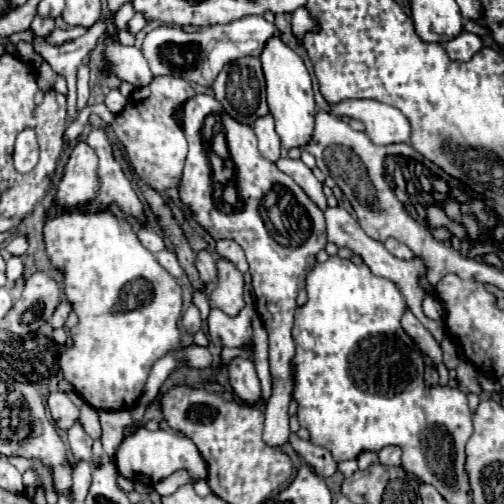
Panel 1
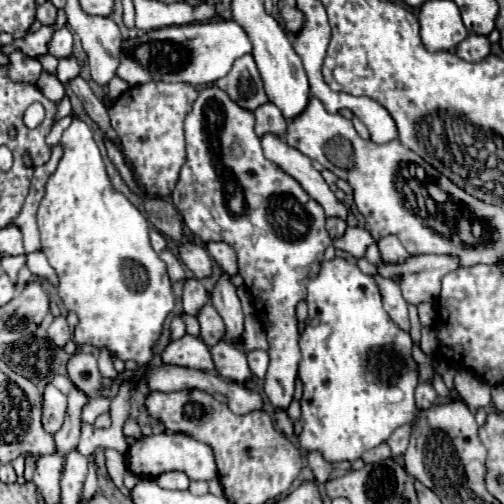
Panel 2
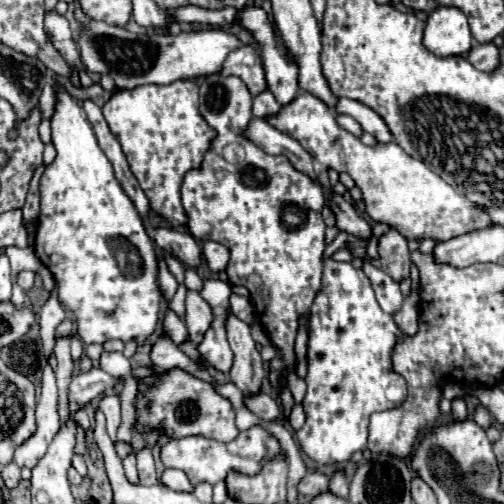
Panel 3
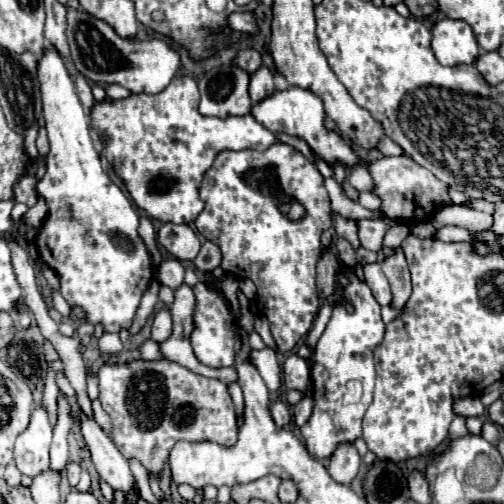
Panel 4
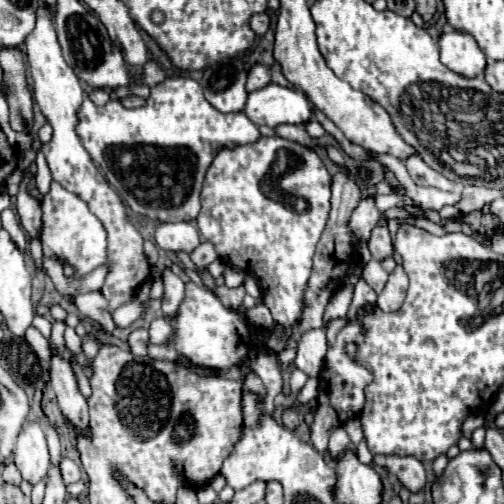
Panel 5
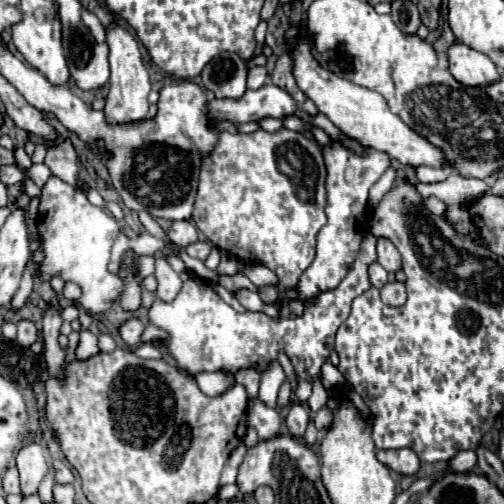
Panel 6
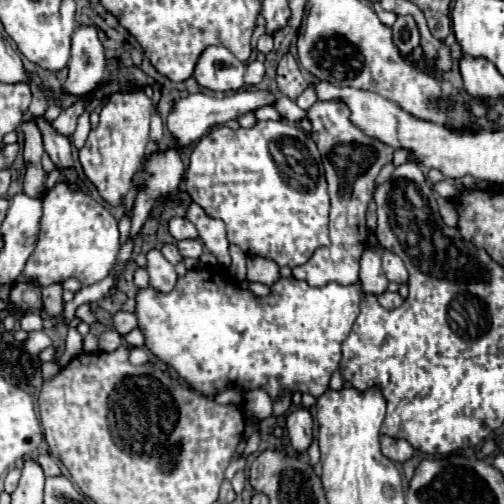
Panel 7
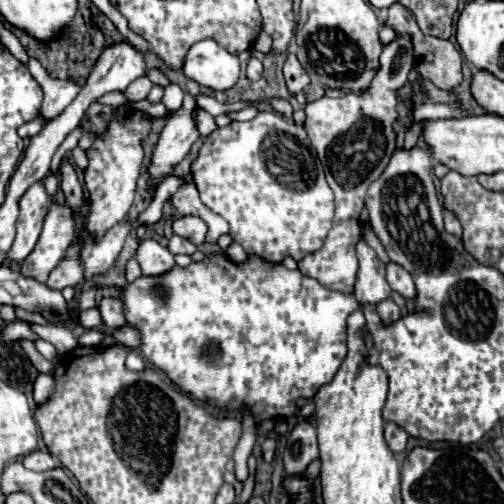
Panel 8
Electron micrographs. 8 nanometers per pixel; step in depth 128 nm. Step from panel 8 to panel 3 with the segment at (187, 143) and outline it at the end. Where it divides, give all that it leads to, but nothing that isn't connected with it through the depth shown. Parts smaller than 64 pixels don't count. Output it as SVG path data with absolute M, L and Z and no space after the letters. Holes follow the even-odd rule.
M298 92L298 96L284 104L278 114L266 116L264 120L276 130L298 140L322 168L348 172L364 194L364 204L370 218L396 228L406 240L422 240L424 236L430 236L444 242L452 236L472 232L472 228L484 228L484 224L492 222L482 208L474 206L466 196L454 192L450 184L444 184L440 176L436 176L422 160L408 156L396 142L370 148L354 134L342 130L330 108L310 92ZM408 190L412 194L404 194Z

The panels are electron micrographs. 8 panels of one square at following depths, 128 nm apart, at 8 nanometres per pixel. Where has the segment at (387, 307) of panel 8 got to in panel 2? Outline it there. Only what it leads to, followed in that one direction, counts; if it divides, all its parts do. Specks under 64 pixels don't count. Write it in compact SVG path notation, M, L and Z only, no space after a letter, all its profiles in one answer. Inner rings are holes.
M388 234L388 236L384 236L384 238L378 240L378 250L380 250L380 256L388 264L400 264L400 262L406 262L410 258L410 254L406 252L406 248L392 234Z

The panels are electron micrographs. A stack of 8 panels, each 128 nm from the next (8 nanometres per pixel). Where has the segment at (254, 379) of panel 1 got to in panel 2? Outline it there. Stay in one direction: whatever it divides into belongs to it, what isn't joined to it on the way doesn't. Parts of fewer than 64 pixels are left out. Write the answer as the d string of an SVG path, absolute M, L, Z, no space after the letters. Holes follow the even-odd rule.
M220 340L218 344L214 344L210 348L210 354L212 354L218 374L222 374L224 378L234 380L234 382L244 382L252 376L248 362L246 362L246 354L238 348L234 348L232 344Z

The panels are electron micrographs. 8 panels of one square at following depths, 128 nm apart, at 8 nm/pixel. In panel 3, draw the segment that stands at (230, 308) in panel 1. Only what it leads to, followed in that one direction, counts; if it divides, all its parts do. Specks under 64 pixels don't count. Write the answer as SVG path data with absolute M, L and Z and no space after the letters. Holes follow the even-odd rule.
M228 312L226 330L228 330L230 348L234 352L234 364L228 376L246 398L256 396L262 388L262 378L266 370L260 352L256 350L256 342L250 334L250 326L238 320L232 312Z

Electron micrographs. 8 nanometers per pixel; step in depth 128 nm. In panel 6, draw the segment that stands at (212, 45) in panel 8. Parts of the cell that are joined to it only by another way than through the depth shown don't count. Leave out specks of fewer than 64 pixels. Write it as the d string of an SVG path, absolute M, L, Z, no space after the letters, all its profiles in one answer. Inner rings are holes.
M222 52L202 70L202 84L216 98L240 98L246 92L248 66L234 52Z

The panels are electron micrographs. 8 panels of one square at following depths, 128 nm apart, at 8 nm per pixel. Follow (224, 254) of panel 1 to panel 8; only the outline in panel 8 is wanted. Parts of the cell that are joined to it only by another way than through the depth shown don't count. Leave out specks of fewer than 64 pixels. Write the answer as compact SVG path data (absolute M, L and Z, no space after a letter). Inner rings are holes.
M174 234L170 238L170 242L168 242L168 250L172 254L194 254L198 248L192 242L188 242L188 240L184 240L184 238L180 238L180 236Z

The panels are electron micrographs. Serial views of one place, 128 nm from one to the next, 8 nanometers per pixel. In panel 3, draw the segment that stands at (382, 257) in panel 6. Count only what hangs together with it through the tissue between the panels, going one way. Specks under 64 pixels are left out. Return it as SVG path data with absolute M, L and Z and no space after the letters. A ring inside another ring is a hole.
M334 194L330 206L336 214L338 228L342 232L348 232L348 234L356 236L358 240L370 240L372 238L372 226L354 210L354 206L350 202L346 202L342 196Z

